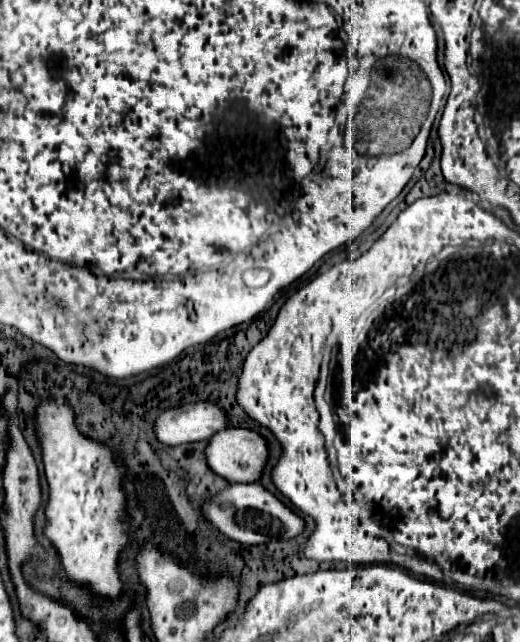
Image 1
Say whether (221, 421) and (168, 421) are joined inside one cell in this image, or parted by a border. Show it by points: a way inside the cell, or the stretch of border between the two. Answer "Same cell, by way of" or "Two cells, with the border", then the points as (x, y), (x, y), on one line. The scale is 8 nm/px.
Same cell, by way of (194, 423)

